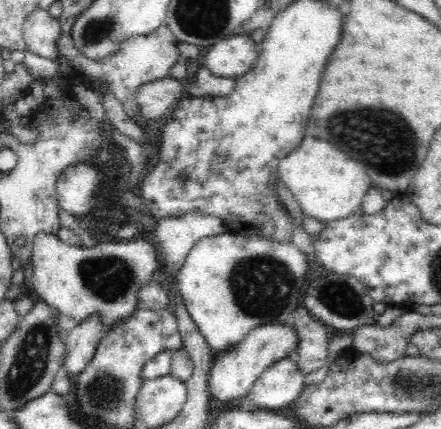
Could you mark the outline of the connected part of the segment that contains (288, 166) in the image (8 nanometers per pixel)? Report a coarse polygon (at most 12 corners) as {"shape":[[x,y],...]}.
{"shape":[[305,135],[278,177],[303,213],[335,221],[373,185],[347,153]]}

